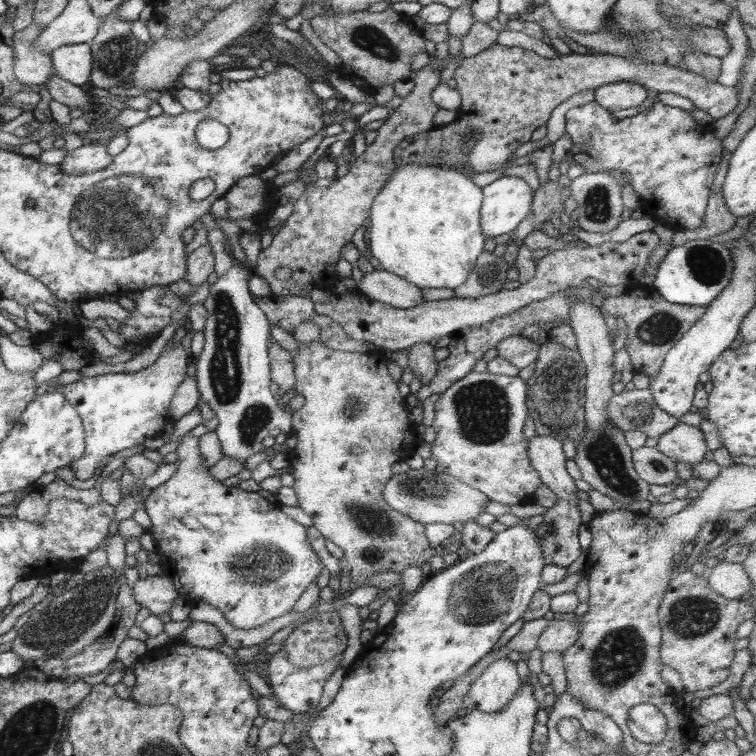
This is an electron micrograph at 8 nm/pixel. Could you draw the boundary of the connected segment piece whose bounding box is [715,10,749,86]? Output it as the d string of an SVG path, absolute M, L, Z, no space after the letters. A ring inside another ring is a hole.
M733 10L731 20L725 24L723 32L729 40L729 54L725 58L721 58L721 64L719 64L719 76L717 76L717 84L723 84L723 86L737 86L739 82L739 68L743 66L743 60L749 52L749 40L747 40L747 34L741 26L737 18L737 12Z

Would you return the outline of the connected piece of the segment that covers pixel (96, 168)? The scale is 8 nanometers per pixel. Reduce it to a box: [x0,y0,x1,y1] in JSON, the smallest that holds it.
[59,142,113,174]

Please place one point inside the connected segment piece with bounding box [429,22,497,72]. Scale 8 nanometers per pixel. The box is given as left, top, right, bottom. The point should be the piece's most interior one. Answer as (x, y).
(480, 37)

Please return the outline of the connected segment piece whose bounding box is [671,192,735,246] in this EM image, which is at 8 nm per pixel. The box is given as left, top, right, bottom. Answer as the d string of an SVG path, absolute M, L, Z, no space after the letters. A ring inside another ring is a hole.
M721 192L711 194L707 200L707 208L705 208L705 218L703 218L703 226L697 230L681 230L673 234L673 242L671 246L681 246L689 240L713 240L719 238L721 234L727 234L735 224L735 216L729 214L729 210L723 204L723 196Z

